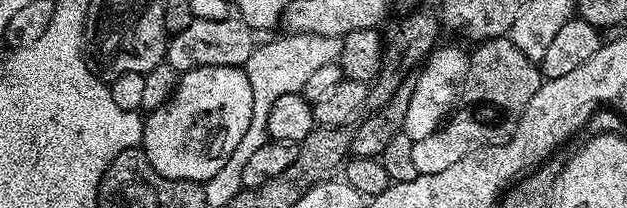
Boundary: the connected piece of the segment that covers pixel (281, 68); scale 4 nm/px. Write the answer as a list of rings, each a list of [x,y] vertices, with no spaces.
[[[298,33],[282,35],[282,38],[276,41],[266,41],[263,45],[261,42],[254,48],[244,67],[248,75],[248,83],[252,83],[252,119],[248,123],[248,131],[244,131],[240,143],[236,143],[236,151],[232,151],[228,163],[224,163],[224,167],[220,167],[220,171],[216,171],[216,175],[212,175],[212,179],[205,181],[204,185],[207,190],[238,191],[242,189],[244,166],[248,163],[250,156],[254,152],[260,151],[260,147],[264,147],[267,143],[268,111],[272,111],[272,103],[276,103],[276,99],[280,99],[280,95],[301,93],[304,83],[308,83],[308,78],[319,67],[325,67],[326,64],[337,61],[341,46],[341,40],[336,37]]]

